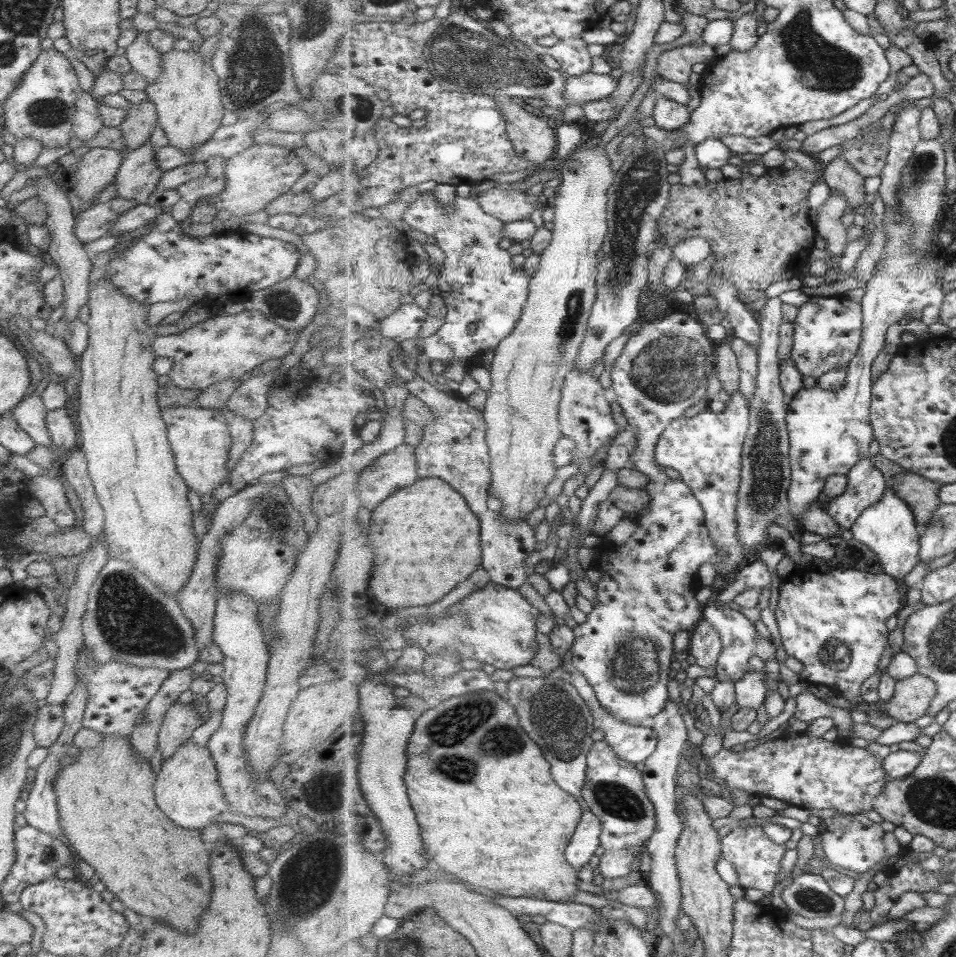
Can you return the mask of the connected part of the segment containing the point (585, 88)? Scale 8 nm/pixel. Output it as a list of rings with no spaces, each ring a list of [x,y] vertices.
[[[588,72],[581,76],[569,75],[566,97],[574,104],[581,101],[601,101],[611,97],[618,89],[619,83],[620,78],[615,79],[609,73],[596,74],[595,72]]]

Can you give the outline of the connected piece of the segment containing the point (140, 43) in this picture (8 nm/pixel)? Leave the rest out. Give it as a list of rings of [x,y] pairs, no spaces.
[[[138,31],[134,40],[125,47],[125,58],[130,70],[140,74],[146,84],[153,82],[161,70],[160,52],[157,52],[148,41],[148,32]]]

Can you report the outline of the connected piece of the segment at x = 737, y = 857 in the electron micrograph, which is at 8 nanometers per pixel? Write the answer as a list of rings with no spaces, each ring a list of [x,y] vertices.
[[[755,825],[734,828],[722,838],[722,845],[723,857],[735,865],[740,888],[756,888],[762,890],[765,896],[771,896],[781,872],[781,860],[787,852],[785,845],[773,842],[765,830]]]

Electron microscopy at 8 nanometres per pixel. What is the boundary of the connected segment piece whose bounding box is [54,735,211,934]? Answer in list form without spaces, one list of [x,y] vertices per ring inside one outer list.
[[[102,736],[97,747],[81,749],[73,758],[73,763],[61,767],[56,774],[54,791],[59,825],[69,846],[75,850],[77,860],[87,862],[104,888],[113,894],[113,898],[120,900],[125,908],[137,912],[139,916],[163,922],[179,932],[193,934],[211,894],[210,853],[208,844],[200,839],[200,832],[183,830],[171,820],[167,822],[167,816],[153,802],[152,786],[156,774],[152,773],[149,761],[141,761],[131,749],[129,736]]]

